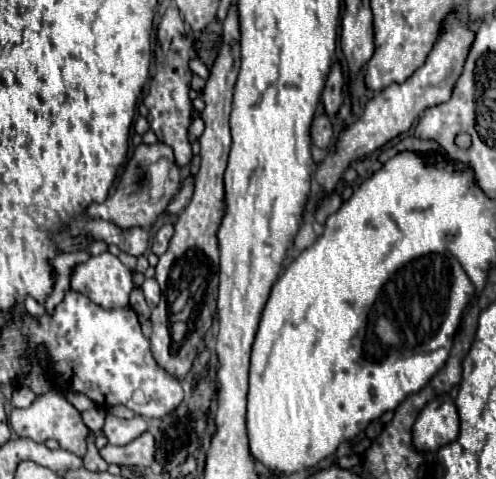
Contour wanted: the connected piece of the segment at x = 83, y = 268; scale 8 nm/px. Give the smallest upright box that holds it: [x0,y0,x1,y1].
[71,252,133,308]

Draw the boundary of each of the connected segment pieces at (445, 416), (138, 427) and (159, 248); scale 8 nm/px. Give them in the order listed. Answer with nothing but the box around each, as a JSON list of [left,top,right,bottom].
[[413,396,457,452],[103,414,149,446],[151,224,173,256]]

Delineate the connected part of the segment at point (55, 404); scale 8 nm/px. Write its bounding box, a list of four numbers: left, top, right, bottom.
[9,392,91,458]

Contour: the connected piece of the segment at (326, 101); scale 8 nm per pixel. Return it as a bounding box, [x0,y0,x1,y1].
[323,62,343,116]

